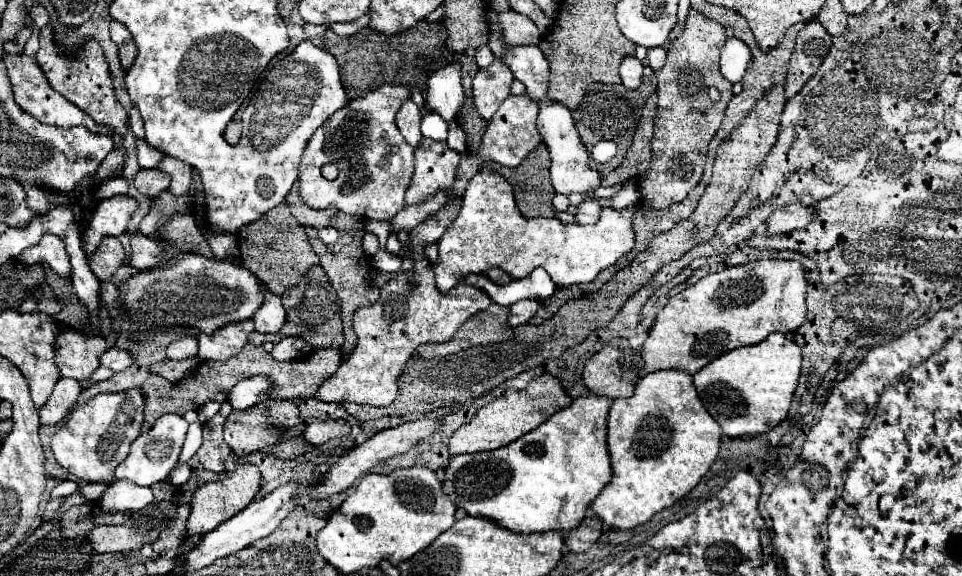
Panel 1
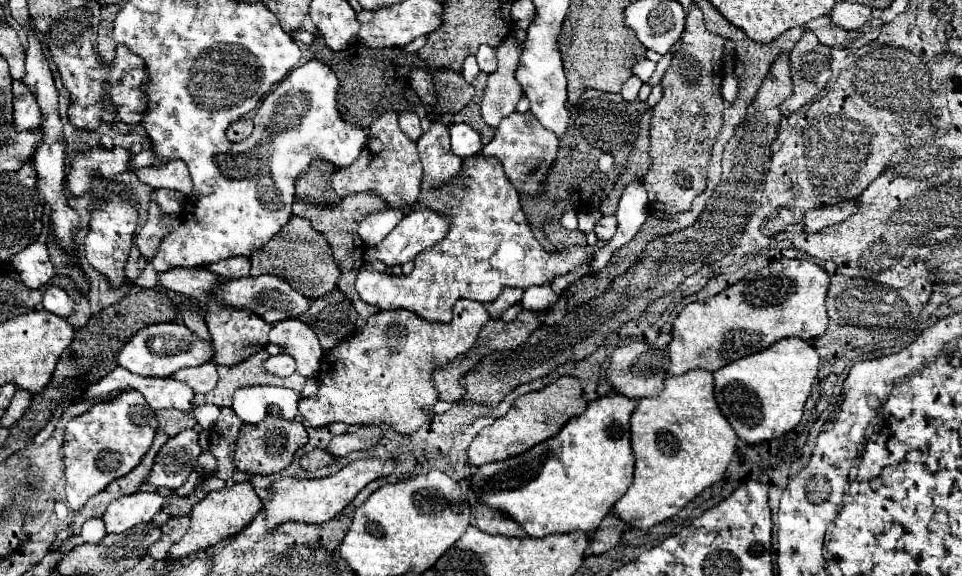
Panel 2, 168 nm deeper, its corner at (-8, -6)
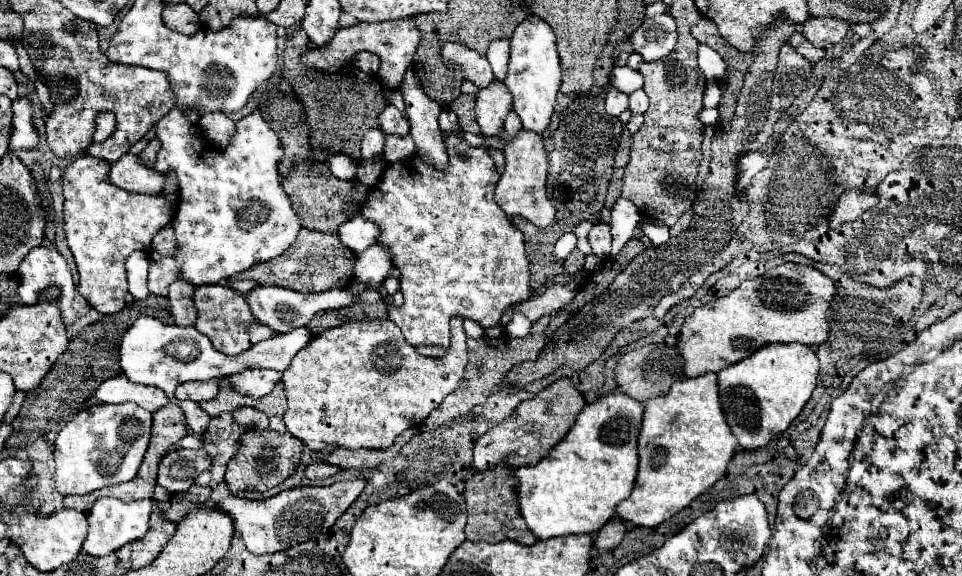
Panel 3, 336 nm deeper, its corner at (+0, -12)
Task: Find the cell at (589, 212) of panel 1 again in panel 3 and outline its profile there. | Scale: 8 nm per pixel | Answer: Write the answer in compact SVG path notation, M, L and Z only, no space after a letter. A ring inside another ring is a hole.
M596 223L590 233L588 233L588 241L592 247L592 253L600 259L606 259L610 255L610 225L606 223Z

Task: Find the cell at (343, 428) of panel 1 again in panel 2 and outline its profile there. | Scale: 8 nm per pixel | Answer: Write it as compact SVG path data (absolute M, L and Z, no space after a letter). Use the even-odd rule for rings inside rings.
M356 427L354 433L344 433L334 437L328 451L334 457L344 457L348 453L374 447L382 437L384 437L384 431L380 427ZM358 429L366 429L366 431L358 431Z

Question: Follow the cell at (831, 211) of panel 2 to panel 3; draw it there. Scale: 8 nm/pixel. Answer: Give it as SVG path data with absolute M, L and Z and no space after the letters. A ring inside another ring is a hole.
M850 189L840 197L840 201L838 201L838 205L836 205L836 209L830 217L828 227L836 229L846 221L854 221L864 211L874 207L876 203L878 203L878 197L874 193L866 193L866 191L860 191L860 189Z

